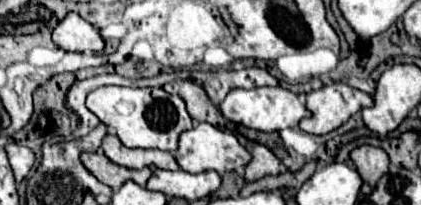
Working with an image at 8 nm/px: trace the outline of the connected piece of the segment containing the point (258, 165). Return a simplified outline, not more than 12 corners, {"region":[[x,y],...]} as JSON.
{"region":[[244,138],[252,154],[244,170],[246,182],[268,174],[282,174],[286,166],[266,146]]}

